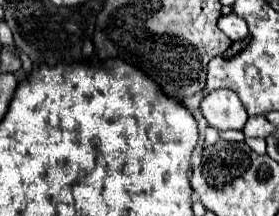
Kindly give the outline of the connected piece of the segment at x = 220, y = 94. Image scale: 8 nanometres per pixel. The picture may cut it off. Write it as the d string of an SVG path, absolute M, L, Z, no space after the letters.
M219 89L217 93L207 95L201 101L201 111L203 111L207 123L217 131L243 129L243 125L247 121L243 103L239 101L237 93L231 93L229 89Z

